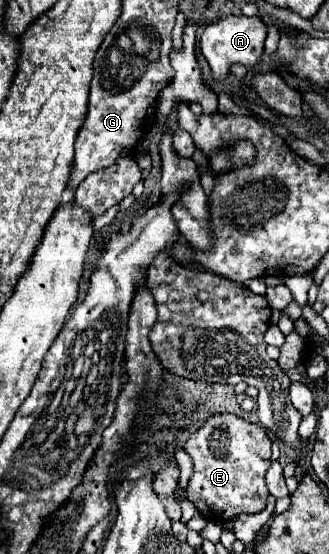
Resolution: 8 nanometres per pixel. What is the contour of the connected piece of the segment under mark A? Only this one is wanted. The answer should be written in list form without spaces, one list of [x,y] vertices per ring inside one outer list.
[[[223,16],[219,18],[217,22],[209,24],[203,34],[201,34],[201,54],[207,58],[211,70],[213,70],[213,78],[215,80],[223,80],[229,72],[229,66],[233,62],[239,62],[243,66],[253,66],[257,64],[257,60],[261,58],[263,54],[263,42],[265,42],[265,36],[267,36],[267,28],[261,20],[261,16]]]

